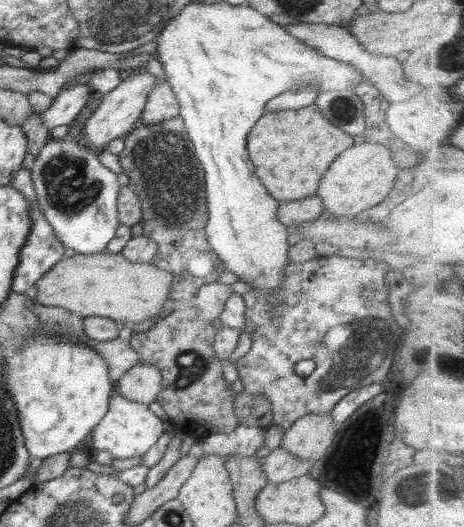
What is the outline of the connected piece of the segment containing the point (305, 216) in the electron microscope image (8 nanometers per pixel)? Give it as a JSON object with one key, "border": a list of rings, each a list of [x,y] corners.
{"border":[[[318,196],[302,200],[279,201],[278,221],[286,228],[292,228],[312,222],[325,212],[324,204]]]}

